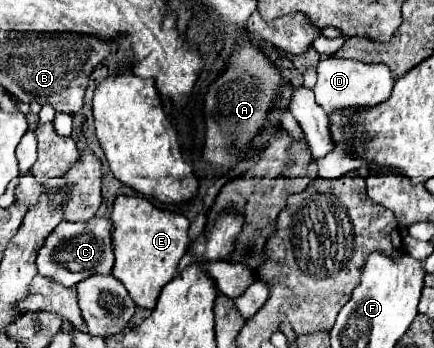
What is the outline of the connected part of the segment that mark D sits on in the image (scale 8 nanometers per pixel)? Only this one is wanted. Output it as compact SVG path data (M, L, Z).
M322 56L318 62L318 82L314 88L318 104L330 114L332 110L348 108L348 106L374 106L382 100L390 98L394 76L386 64L366 64L352 58L338 58L338 56Z

